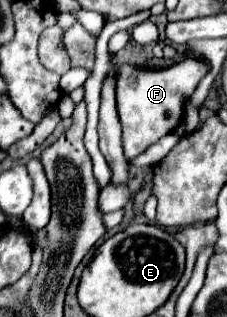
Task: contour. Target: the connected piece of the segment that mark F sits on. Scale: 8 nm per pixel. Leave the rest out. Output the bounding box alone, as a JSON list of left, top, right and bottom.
[116,59,208,159]

